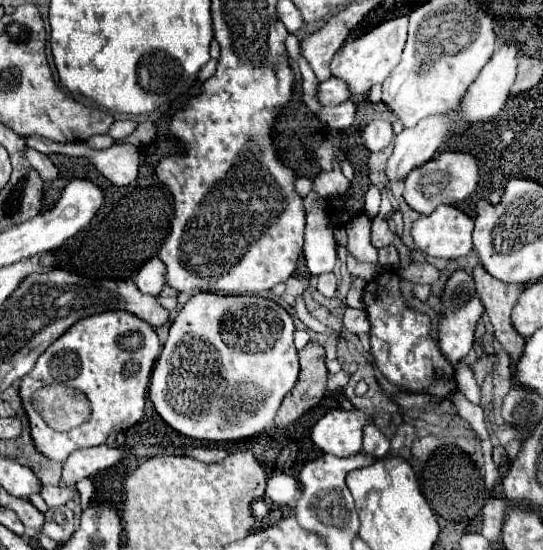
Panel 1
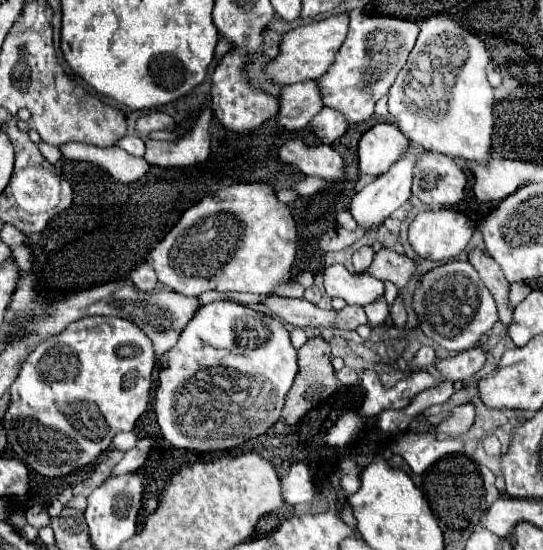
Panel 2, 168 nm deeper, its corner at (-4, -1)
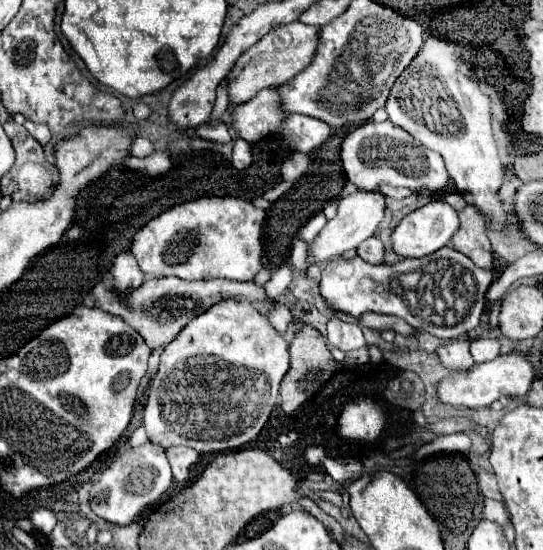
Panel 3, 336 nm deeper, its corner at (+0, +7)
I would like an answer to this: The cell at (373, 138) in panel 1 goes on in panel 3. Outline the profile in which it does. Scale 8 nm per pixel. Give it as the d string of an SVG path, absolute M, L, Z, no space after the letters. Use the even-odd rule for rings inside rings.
M364 122L356 130L348 132L340 144L340 160L346 178L362 192L380 192L386 198L406 198L420 188L440 192L448 186L450 176L444 168L440 154L424 148L406 130L386 122Z

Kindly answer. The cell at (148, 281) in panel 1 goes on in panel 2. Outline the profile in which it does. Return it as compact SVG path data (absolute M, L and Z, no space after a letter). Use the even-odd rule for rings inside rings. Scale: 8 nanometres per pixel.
M144 262L142 266L138 266L138 270L134 270L134 274L132 274L132 282L140 290L154 290L156 284L158 284L158 278L156 278L156 272L154 272L152 264Z

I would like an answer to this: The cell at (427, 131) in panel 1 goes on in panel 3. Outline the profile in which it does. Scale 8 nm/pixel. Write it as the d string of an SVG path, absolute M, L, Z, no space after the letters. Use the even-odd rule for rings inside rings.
M360 190L342 198L338 204L338 214L332 220L328 220L326 226L322 228L322 232L310 242L308 266L314 266L314 264L326 262L334 256L340 256L342 252L352 250L352 248L360 246L366 238L374 236L378 224L384 218L384 202L386 202L386 198L382 198L382 194L362 194Z

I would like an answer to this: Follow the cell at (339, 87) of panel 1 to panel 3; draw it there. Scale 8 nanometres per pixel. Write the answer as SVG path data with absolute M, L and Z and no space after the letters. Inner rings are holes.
M266 88L232 112L232 126L246 142L258 142L282 124L286 114L278 106L278 88Z

